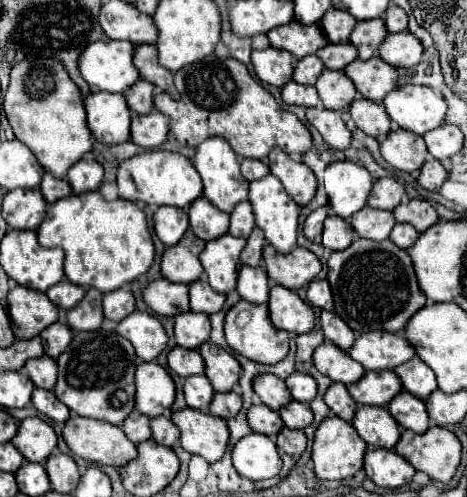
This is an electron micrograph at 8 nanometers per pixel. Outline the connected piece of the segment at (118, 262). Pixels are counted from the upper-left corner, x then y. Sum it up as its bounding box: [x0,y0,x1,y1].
[37,191,155,293]

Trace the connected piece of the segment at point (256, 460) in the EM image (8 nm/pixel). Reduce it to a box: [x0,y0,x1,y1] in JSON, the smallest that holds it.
[233,433,283,481]

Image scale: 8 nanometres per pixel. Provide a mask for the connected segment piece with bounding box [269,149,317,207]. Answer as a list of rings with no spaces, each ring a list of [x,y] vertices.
[[[273,149],[269,153],[269,169],[283,183],[285,191],[297,205],[307,205],[317,189],[317,179],[313,171],[305,163],[293,161],[281,149]]]

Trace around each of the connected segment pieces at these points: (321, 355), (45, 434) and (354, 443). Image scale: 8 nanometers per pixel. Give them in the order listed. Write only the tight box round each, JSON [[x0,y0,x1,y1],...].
[[313,341,365,385],[11,417,57,463],[313,417,367,481]]

